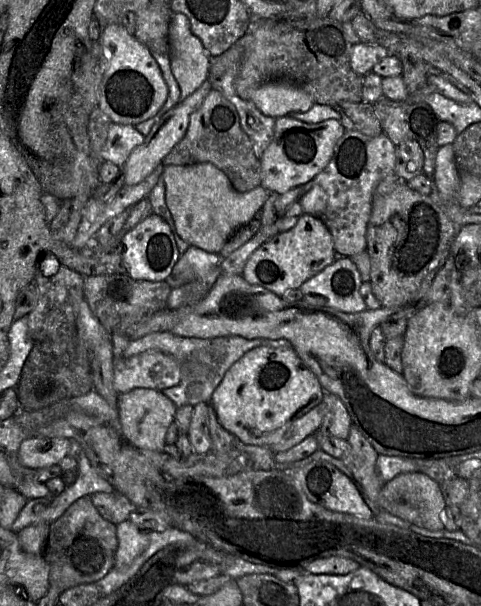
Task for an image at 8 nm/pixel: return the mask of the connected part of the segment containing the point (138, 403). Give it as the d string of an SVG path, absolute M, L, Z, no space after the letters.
M135 388L118 394L119 432L123 439L138 450L163 452L169 426L175 420L177 407L162 391Z

